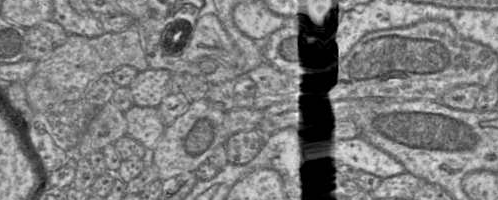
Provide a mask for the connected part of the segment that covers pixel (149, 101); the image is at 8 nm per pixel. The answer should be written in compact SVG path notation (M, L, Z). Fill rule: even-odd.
M147 69L138 72L128 88L134 104L142 107L158 107L170 91L172 73L166 69Z

